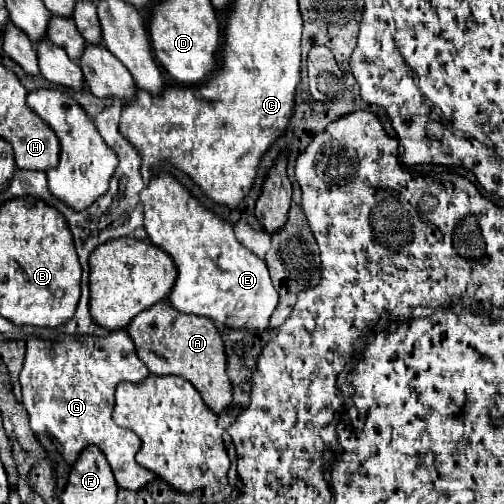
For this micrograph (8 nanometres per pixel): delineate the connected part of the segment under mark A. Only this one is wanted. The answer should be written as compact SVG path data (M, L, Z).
M166 300L154 304L152 308L138 314L130 326L128 334L136 344L138 358L148 366L148 370L156 376L174 374L182 376L200 392L202 400L214 410L222 414L232 402L232 380L226 374L226 352L224 342L212 320L200 316L186 316L182 312L174 312Z

